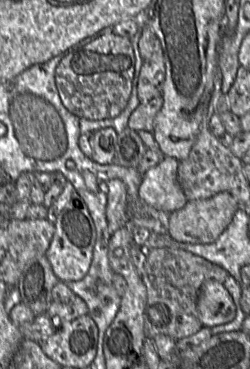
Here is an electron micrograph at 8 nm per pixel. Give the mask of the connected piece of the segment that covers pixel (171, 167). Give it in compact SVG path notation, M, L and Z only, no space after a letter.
M176 158L164 159L143 174L138 196L148 205L168 213L183 208L188 200L178 182L179 162Z

